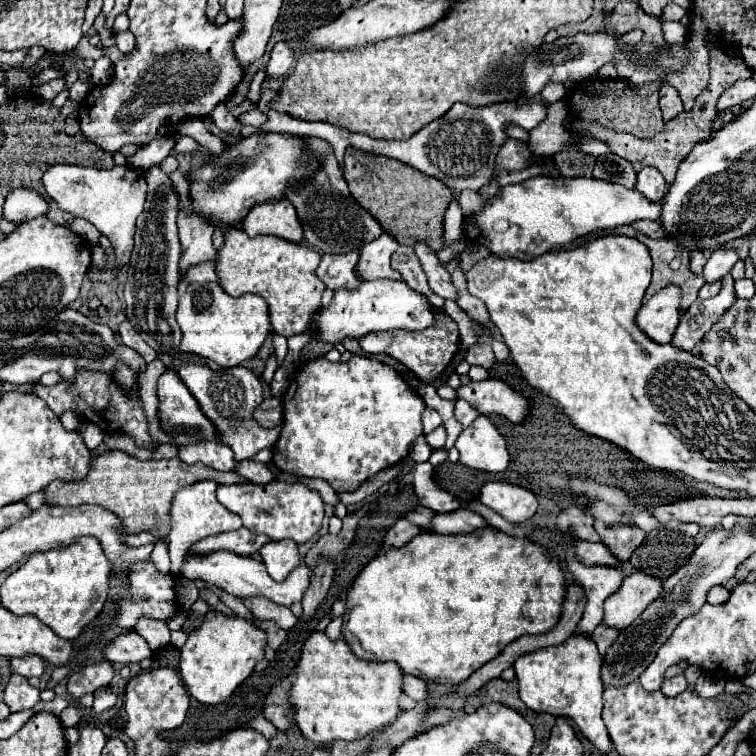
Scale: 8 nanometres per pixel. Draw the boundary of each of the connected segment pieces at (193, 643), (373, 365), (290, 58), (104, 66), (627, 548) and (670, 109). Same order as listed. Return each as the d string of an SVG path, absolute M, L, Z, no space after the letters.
M210 611L204 617L200 629L188 635L184 647L180 649L180 673L188 687L188 693L204 705L224 703L234 689L252 673L254 665L264 659L266 633L260 631L254 621L240 617L224 617Z
M352 355L348 363L316 359L314 363L304 365L300 373L296 371L286 391L284 407L284 427L276 443L274 463L286 473L324 479L336 491L356 491L368 477L396 465L408 455L414 439L422 435L420 417L426 405L392 367L374 357Z
M278 41L272 49L272 57L268 63L268 79L276 79L276 77L284 77L294 65L294 49L288 41Z
M108 57L96 59L94 67L90 69L90 75L92 75L92 79L94 79L96 85L108 83L108 79L112 79L112 61Z
M596 521L596 531L620 561L628 561L630 555L634 553L634 549L644 539L644 531L632 523L610 525L604 521Z
M662 85L660 87L660 109L662 109L662 119L664 121L674 119L684 109L682 101L680 101L680 97L678 97L678 93L672 85Z

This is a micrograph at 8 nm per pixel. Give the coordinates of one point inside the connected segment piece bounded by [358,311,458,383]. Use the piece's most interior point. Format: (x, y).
(423, 352)

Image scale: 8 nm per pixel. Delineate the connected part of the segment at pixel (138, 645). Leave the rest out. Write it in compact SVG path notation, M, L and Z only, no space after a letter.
M124 633L114 637L102 647L102 653L106 661L122 663L122 665L140 663L142 659L148 659L152 655L148 643L138 633Z

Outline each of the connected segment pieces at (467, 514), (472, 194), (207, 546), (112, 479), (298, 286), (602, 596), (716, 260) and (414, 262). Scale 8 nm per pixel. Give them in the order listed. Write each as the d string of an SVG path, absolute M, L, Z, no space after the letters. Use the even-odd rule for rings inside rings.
M456 509L452 513L438 513L434 515L430 529L424 531L434 531L434 533L444 533L444 535L460 535L460 533L468 533L468 531L476 531L478 527L484 527L486 521L470 511L470 509Z
M466 189L458 195L458 203L460 203L460 207L464 211L464 217L466 217L466 215L472 215L472 213L480 213L480 209L484 209L484 205L488 201L478 191Z
M240 527L238 531L220 533L220 535L206 537L202 541L194 543L192 549L190 549L190 553L204 555L204 553L210 553L210 551L228 549L228 551L232 551L236 555L254 555L268 541L270 539L264 539L264 535L252 535L252 531L248 531L246 527Z
M104 451L102 455L96 455L90 463L88 477L76 483L66 483L66 481L52 481L50 487L44 487L44 497L46 505L100 505L108 511L112 511L116 517L122 521L122 531L124 535L134 535L140 531L148 531L154 537L166 537L168 535L168 511L172 503L172 495L192 483L198 481L216 481L218 485L234 485L234 483L248 483L244 477L240 477L234 471L220 473L216 469L206 467L204 463L194 463L188 465L180 461L178 457L174 459L162 459L162 461L138 461L134 457L128 457L122 451Z
M230 229L224 245L218 249L216 271L220 275L220 287L228 295L240 297L244 293L254 293L264 297L268 309L272 309L274 333L292 337L310 327L312 315L316 315L318 307L322 305L322 291L326 285L314 273L318 263L320 253L304 245L264 235L248 237L242 229Z
M568 557L570 575L584 587L586 591L586 609L584 617L576 629L580 635L590 635L602 621L602 605L604 601L620 589L622 569L620 567L584 567L576 557Z
M716 249L714 253L712 253L712 257L708 259L708 263L706 263L706 267L704 267L704 279L708 281L708 283L714 283L714 281L718 281L718 279L722 279L724 275L728 275L730 273L730 269L732 269L732 265L738 261L740 257L738 257L738 253L734 251L734 249Z
M400 245L400 247L394 251L394 255L392 255L392 269L396 269L396 271L402 275L404 283L408 283L408 287L412 287L414 291L420 291L422 295L426 295L429 302L435 308L443 308L445 299L430 291L428 281L426 281L426 275L424 275L424 269L420 267L420 261L416 259L414 247Z

